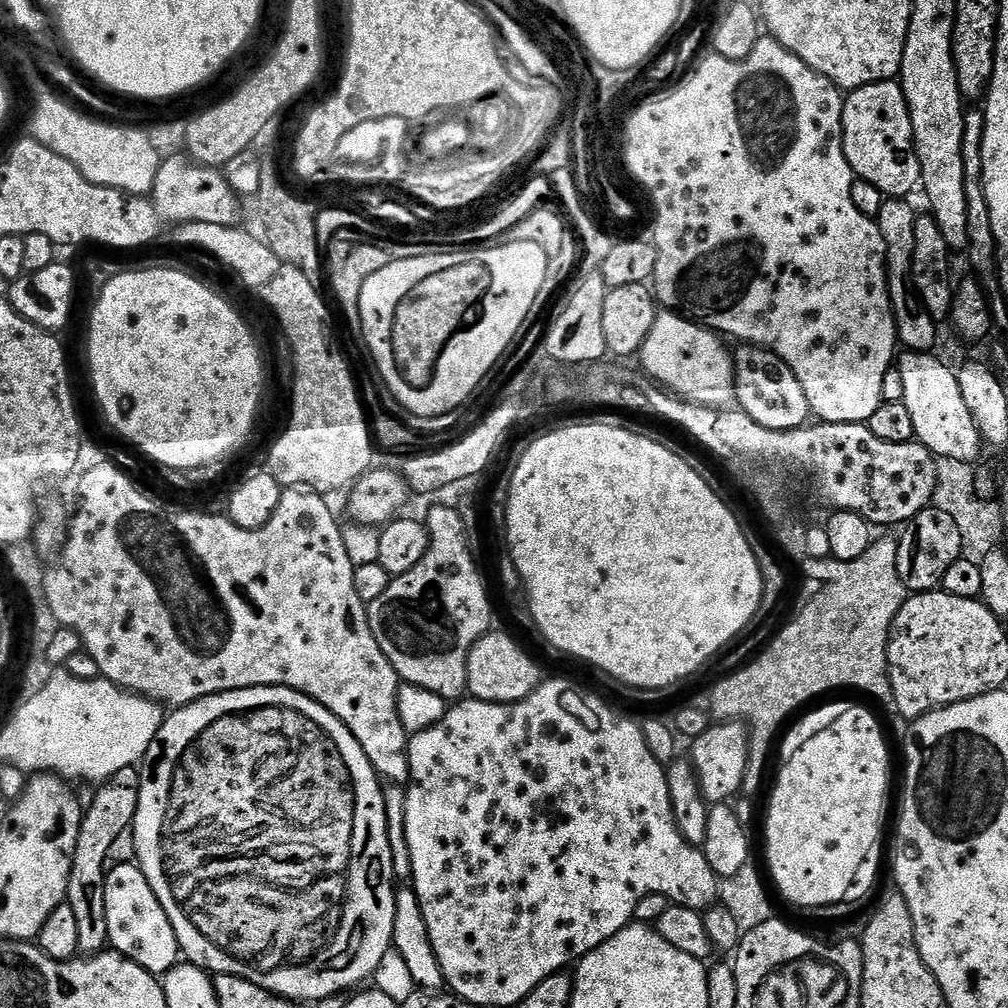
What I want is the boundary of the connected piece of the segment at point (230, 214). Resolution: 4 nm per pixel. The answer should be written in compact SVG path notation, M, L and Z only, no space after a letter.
M172 156L169 160L167 157L161 163L150 193L151 204L160 208L164 216L172 216L172 220L179 220L181 224L214 222L214 226L235 225L241 201L226 182L223 171L220 168L210 168L206 164L189 162L181 156Z

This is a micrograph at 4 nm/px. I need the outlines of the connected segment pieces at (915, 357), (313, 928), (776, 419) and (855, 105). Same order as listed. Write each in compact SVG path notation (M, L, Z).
M905 351L899 357L902 374L902 403L910 410L914 421L916 440L937 458L954 458L955 461L975 465L980 456L982 437L958 386L958 375L951 372L932 352Z
M239 688L233 692L219 692L169 711L165 715L164 725L158 730L154 742L150 742L150 750L146 750L139 769L138 810L131 827L136 843L135 863L139 864L140 869L146 874L146 882L150 882L150 890L154 890L158 902L162 902L162 910L166 910L166 914L170 918L170 926L174 926L174 934L178 938L180 951L186 957L187 963L197 964L198 967L209 974L234 974L236 976L239 972L260 972L261 974L284 972L280 976L280 980L276 980L280 986L272 992L276 996L297 1002L303 1002L303 1000L315 1002L331 996L338 996L347 993L349 991L347 988L352 988L351 990L359 989L363 985L360 984L363 980L371 981L375 977L379 963L393 947L395 904L398 891L398 881L394 870L394 854L390 854L390 834L386 822L385 785L382 783L381 777L376 775L370 758L366 758L358 738L354 738L354 734L350 734L347 726L333 712L326 710L316 700L311 700L309 696L303 696L301 692L296 692L292 688Z
M740 346L735 349L736 361L736 400L739 411L750 414L758 426L766 430L782 430L793 432L795 428L803 428L809 423L810 413L806 402L806 390L802 390L802 382L778 358L778 354L769 352L759 346Z
M896 80L874 82L870 86L851 89L844 96L844 153L853 173L872 183L888 198L904 198L917 191L920 167L912 141L910 110L904 92Z

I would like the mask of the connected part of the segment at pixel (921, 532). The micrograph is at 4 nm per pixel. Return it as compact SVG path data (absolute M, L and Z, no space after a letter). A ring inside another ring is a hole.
M929 506L909 520L901 532L904 533L898 536L898 578L902 578L912 594L939 589L943 585L946 570L961 559L963 540L957 523L945 511Z

